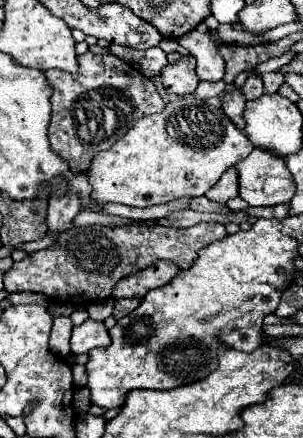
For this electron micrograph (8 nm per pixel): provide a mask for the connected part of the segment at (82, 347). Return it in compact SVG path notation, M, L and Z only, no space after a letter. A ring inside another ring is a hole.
M86 320L84 324L72 328L72 338L70 338L72 354L86 354L92 348L104 348L108 344L110 336L102 322Z

